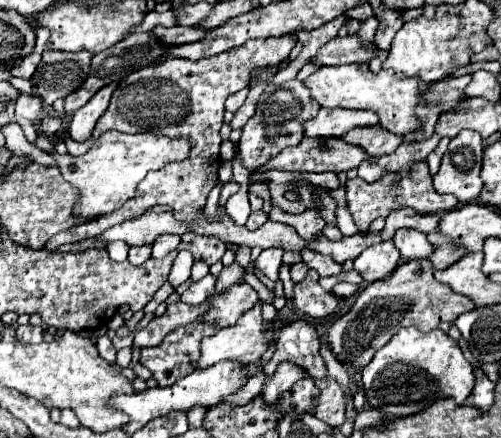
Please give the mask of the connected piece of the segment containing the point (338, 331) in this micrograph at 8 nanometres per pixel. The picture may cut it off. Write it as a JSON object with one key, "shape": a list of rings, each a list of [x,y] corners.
{"shape":[[[410,260],[400,264],[392,278],[368,284],[356,298],[352,310],[332,324],[328,342],[334,356],[344,366],[358,368],[366,366],[376,350],[380,350],[400,328],[416,326],[422,332],[430,332],[438,328],[440,322],[454,322],[460,314],[474,308],[476,306],[468,296],[456,294],[452,288],[446,288],[446,284],[434,280],[430,260]]]}

